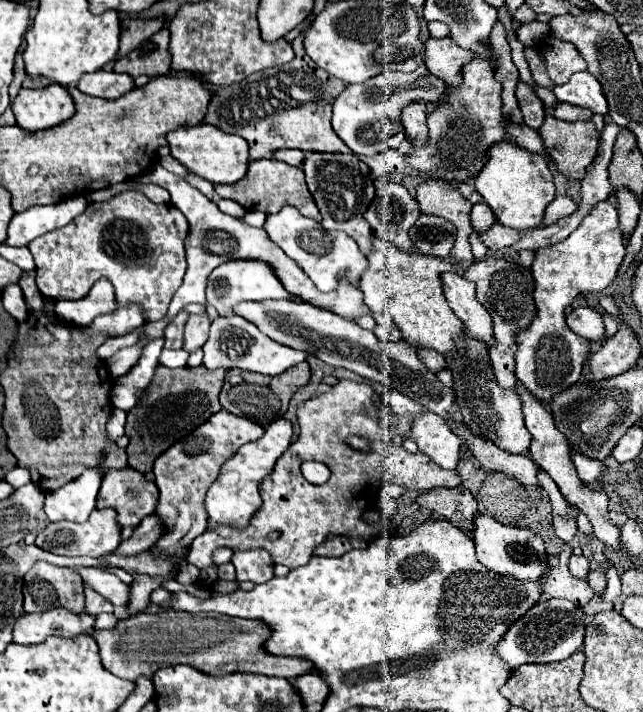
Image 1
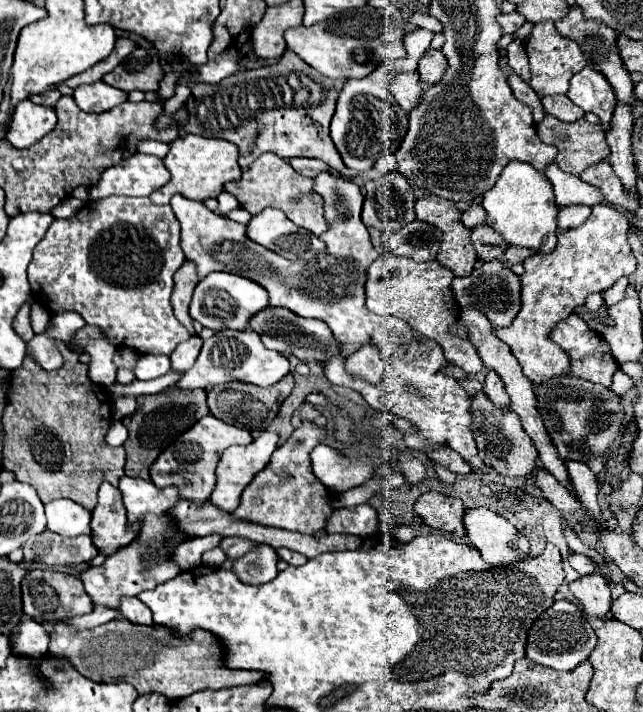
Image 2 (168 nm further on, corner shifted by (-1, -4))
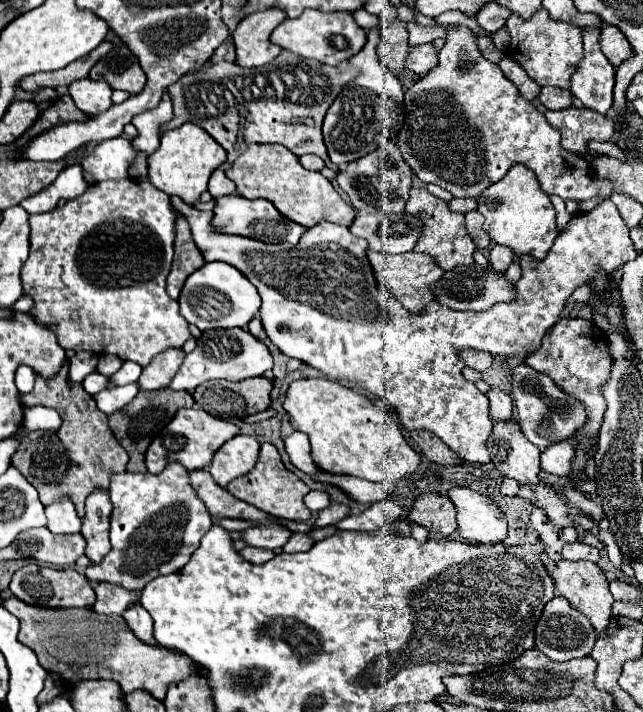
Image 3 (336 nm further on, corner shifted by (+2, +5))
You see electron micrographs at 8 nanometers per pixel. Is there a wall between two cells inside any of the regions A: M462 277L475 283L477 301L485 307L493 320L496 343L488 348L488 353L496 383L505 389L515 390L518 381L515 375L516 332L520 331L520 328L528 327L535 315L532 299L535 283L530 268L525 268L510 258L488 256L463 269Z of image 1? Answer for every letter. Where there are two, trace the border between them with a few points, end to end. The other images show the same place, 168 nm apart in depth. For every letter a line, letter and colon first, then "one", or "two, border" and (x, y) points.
A: one

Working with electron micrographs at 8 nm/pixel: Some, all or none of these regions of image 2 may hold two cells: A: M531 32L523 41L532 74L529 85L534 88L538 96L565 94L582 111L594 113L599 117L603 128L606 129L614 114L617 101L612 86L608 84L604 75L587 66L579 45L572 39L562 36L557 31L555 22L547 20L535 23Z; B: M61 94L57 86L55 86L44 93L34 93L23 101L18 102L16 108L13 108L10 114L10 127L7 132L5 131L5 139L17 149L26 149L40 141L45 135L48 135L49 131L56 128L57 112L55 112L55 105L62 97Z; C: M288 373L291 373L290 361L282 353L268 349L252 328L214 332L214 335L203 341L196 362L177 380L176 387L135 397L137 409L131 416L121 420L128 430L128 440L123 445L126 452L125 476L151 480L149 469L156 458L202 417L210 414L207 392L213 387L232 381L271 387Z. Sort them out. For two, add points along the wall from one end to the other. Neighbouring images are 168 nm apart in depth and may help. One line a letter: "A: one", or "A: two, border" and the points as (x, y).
A: two, border (586, 66), (568, 82), (565, 94)
B: two, border (28, 98), (37, 104), (54, 108)
C: two, border (175, 387), (181, 390), (204, 389), (207, 391)

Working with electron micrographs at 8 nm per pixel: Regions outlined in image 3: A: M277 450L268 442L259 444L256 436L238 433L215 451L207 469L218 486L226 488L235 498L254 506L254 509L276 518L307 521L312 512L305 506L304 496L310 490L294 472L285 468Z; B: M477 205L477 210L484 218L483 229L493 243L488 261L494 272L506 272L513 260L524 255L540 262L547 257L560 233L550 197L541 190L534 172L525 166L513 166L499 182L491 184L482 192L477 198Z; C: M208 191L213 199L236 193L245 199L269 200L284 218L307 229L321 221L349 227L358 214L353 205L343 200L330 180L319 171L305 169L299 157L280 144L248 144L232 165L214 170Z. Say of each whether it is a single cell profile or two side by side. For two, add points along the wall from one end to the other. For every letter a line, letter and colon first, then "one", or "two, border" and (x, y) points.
A: two, border (260, 444), (256, 461), (252, 467), (247, 473), (233, 479), (226, 487)
B: two, border (493, 244), (505, 245), (516, 258)
C: two, border (225, 168), (224, 173), (234, 183), (236, 192)

